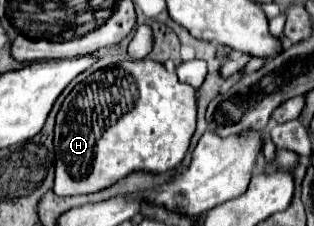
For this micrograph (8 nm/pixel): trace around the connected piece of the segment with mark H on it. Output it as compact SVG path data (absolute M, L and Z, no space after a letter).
M140 59L140 61L118 61L110 67L98 69L90 75L90 83L78 83L68 97L64 99L58 115L56 115L56 127L54 127L54 151L56 151L56 179L54 179L54 193L60 197L66 195L84 195L84 193L94 193L100 191L104 187L110 187L114 181L122 179L124 175L128 175L130 171L154 171L154 173L164 173L168 169L174 169L180 165L180 161L184 159L188 145L190 145L190 137L194 135L196 129L196 89L192 85L180 83L176 73L166 71L166 67L158 61L152 59Z

